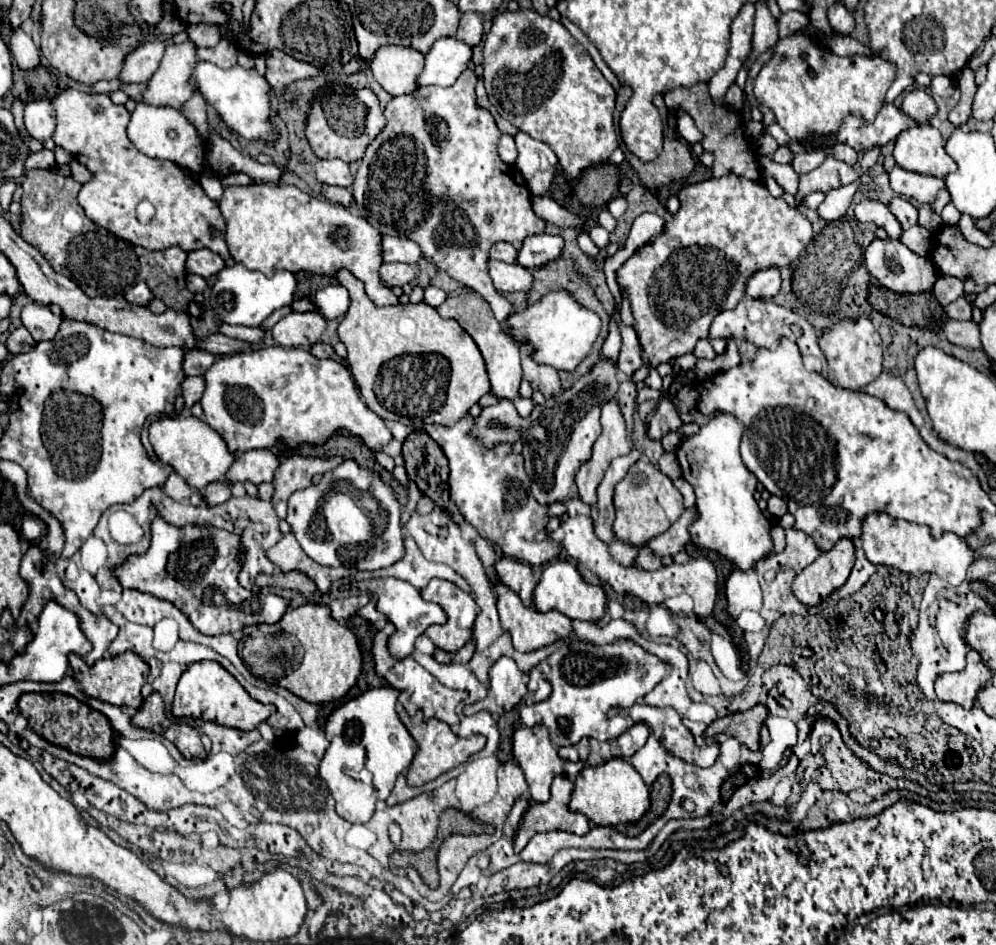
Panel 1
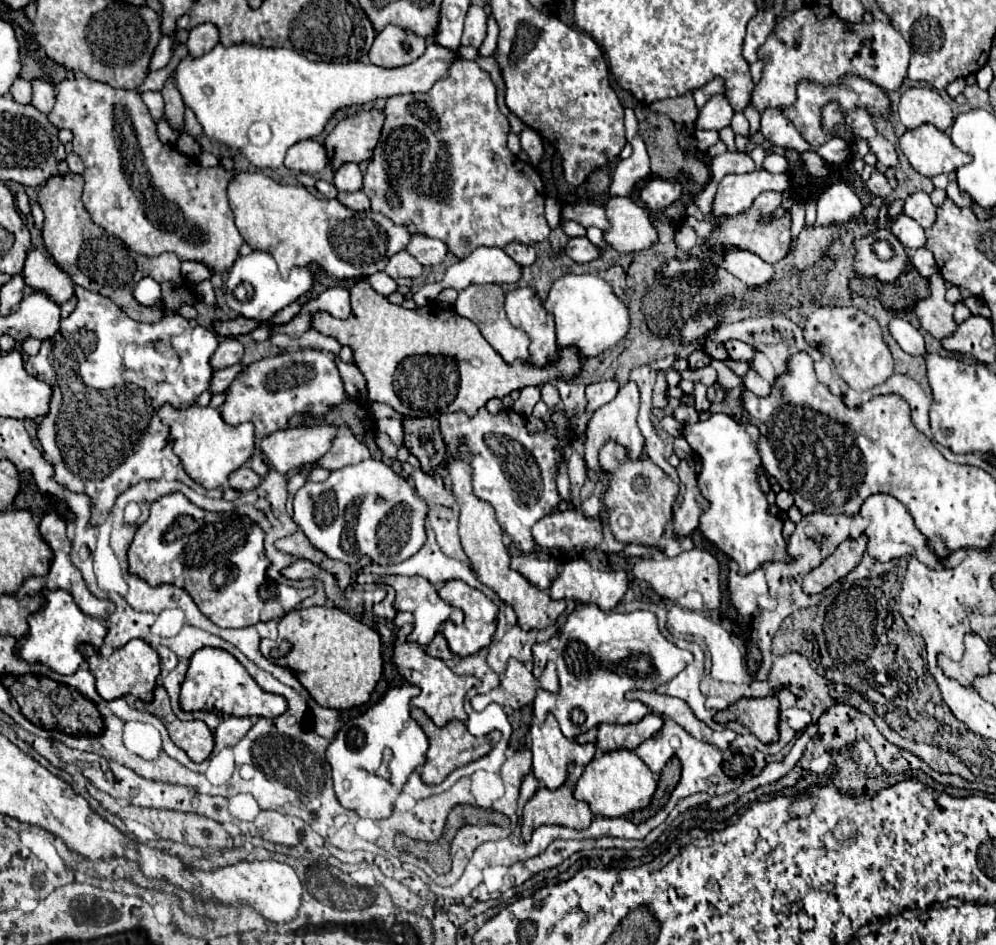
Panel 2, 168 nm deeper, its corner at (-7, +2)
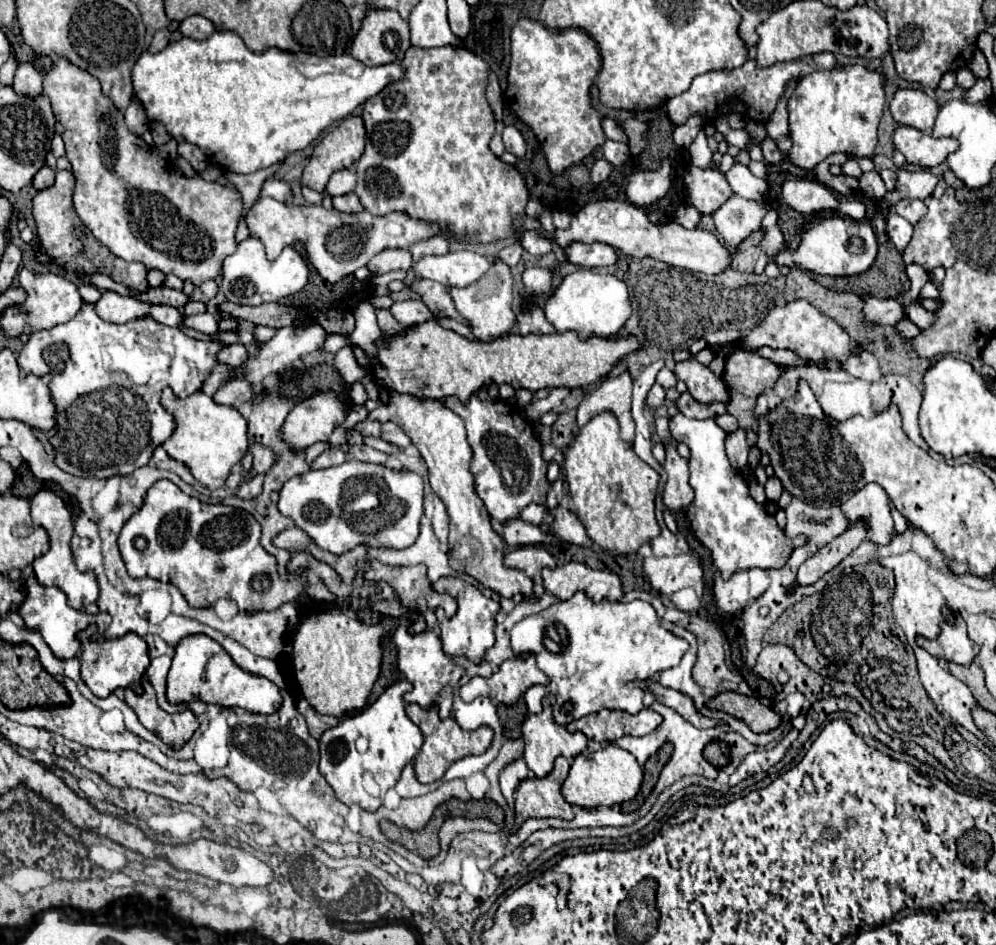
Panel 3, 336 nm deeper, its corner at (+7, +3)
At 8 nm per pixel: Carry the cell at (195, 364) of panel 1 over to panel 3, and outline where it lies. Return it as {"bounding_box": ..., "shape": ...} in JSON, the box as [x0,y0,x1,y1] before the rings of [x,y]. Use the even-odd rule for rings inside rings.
{"bounding_box":[217,344,247,366],"shape":[[[231,344],[231,346],[223,346],[221,352],[217,354],[217,362],[219,364],[227,364],[227,366],[241,366],[247,360],[247,348],[243,344]]]}

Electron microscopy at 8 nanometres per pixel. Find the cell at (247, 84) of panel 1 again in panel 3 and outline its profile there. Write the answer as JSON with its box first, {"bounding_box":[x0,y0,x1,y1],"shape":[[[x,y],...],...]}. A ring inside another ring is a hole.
{"bounding_box":[133,32,405,174],"shape":[[[213,32],[201,42],[181,38],[159,54],[143,52],[143,56],[133,66],[133,94],[147,110],[147,118],[161,120],[177,142],[197,144],[211,162],[227,168],[229,172],[251,174],[281,162],[289,152],[307,148],[331,122],[343,120],[359,104],[381,92],[385,86],[403,80],[405,76],[401,62],[365,66],[349,54],[331,56],[329,60],[339,60],[339,68],[307,78],[297,64],[321,64],[323,58],[313,54],[291,54],[279,48],[251,52],[239,34]]]}

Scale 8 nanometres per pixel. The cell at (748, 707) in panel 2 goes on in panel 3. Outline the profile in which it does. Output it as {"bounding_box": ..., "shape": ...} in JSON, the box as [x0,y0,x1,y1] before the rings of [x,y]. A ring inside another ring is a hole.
{"bounding_box":[717,692,779,734],"shape":[[[721,692],[717,698],[721,702],[723,712],[743,720],[757,734],[771,732],[779,726],[779,714],[773,708],[761,704],[753,696],[743,696],[743,694],[735,694],[735,692]]]}

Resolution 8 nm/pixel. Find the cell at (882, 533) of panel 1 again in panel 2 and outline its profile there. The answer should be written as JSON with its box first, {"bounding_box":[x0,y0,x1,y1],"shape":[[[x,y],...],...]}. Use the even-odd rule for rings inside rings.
{"bounding_box":[859,493,941,569],"shape":[[[877,493],[871,495],[863,501],[859,515],[867,521],[867,529],[865,535],[869,537],[867,543],[867,553],[871,557],[875,557],[877,561],[889,561],[893,557],[903,557],[903,555],[915,555],[919,561],[923,561],[925,565],[931,565],[933,569],[941,569],[941,563],[937,561],[937,555],[933,553],[933,549],[927,545],[925,535],[915,527],[915,521],[911,517],[911,513],[907,511],[907,507],[895,499],[893,495],[887,493]]]}

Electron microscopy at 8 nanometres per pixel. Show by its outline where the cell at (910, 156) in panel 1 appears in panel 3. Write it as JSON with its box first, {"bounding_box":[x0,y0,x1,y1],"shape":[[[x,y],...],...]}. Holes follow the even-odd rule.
{"bounding_box":[893,126,959,168],"shape":[[[899,126],[893,132],[895,148],[907,158],[909,164],[921,168],[933,168],[945,162],[945,158],[959,148],[957,140],[953,138],[933,138],[917,128]]]}

